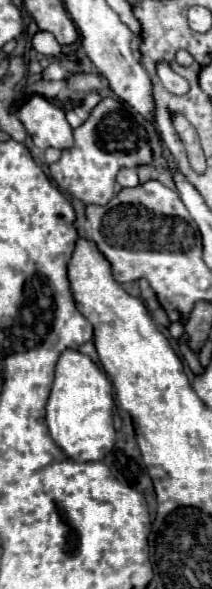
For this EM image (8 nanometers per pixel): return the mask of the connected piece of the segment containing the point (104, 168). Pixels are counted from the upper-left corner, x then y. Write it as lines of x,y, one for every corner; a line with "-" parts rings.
102,99
90,113
86,123
74,129
74,147
64,149
60,161
50,165
50,175
60,189
72,197
94,205
106,205
116,193
116,173
122,167
152,163
152,151
146,131
136,123
132,113
118,99

